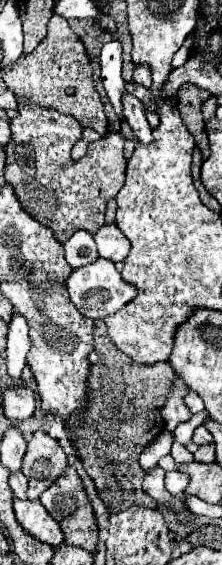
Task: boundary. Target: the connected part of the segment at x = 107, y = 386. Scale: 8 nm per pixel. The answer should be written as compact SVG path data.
M103 320L95 322L93 338L99 360L89 370L89 404L79 416L83 422L73 430L71 444L111 514L131 506L157 508L157 502L141 490L145 470L139 466L139 454L165 430L161 408L175 372L167 362L143 366L121 354L111 342Z

